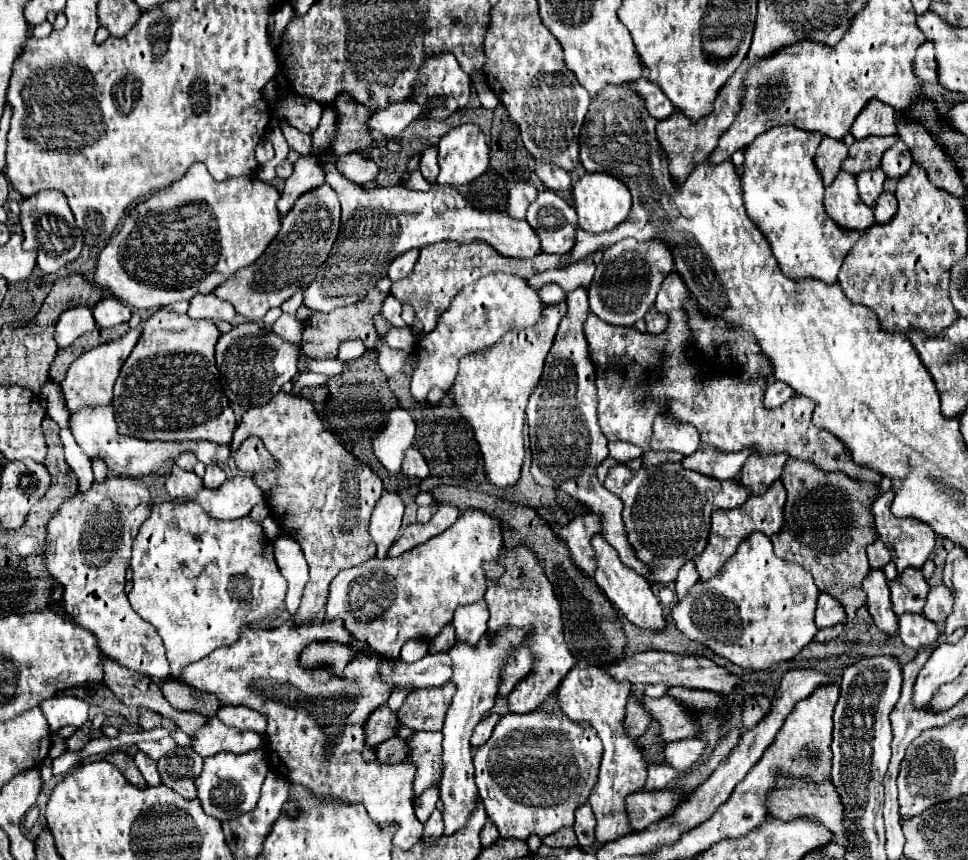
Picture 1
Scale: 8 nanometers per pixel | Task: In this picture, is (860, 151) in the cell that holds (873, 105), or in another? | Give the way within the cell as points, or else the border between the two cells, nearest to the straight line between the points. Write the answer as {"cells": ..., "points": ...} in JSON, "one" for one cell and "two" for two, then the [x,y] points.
{"cells":"two","points":[[855,141],[862,141],[864,138],[869,137],[886,137],[893,135],[896,136]]}

